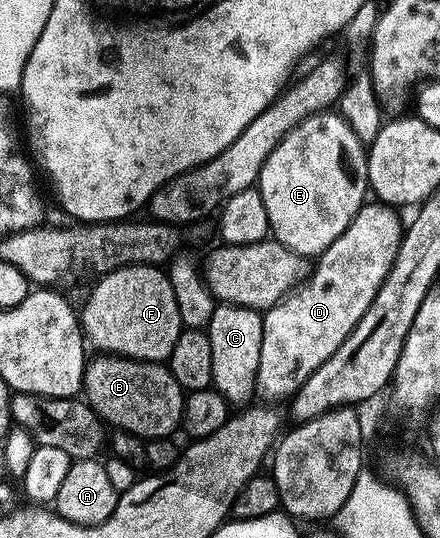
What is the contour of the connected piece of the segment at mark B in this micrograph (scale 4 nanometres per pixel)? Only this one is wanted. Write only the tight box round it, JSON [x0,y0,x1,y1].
[82,354,185,438]

